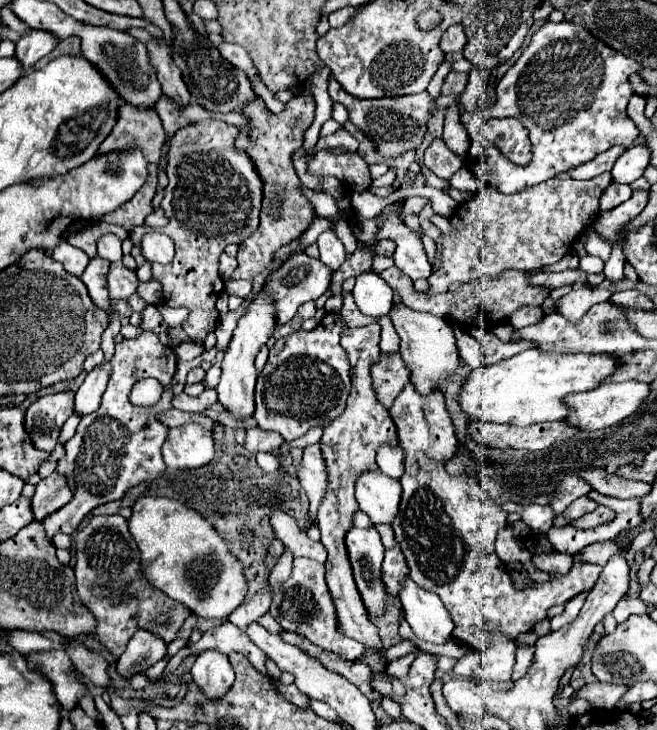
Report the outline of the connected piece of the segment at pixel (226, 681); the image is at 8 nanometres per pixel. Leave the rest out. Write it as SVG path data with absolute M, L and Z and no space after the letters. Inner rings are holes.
M204 650L198 654L192 666L192 676L208 698L220 698L234 680L228 656L216 650Z

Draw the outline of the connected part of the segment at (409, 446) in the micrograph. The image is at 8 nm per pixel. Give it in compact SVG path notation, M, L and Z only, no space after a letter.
M408 384L400 396L396 398L396 404L390 408L392 420L396 420L400 446L404 450L404 474L400 478L402 484L402 502L400 512L392 524L396 542L400 544L406 564L410 568L412 580L420 584L422 588L428 588L430 592L438 594L444 602L452 622L454 632L452 636L460 642L466 642L472 648L488 648L490 638L500 632L508 638L516 638L524 632L530 632L534 624L542 622L546 618L546 610L556 604L564 604L578 592L584 592L594 586L596 576L600 574L598 564L582 564L574 562L568 574L548 572L548 582L532 582L532 586L518 588L512 580L508 566L500 562L500 558L494 554L494 540L500 530L506 528L508 514L502 510L502 506L486 496L478 480L468 478L452 478L444 470L446 458L454 456L456 452L456 438L454 438L454 426L450 420L450 414L444 406L444 396L440 392L432 392L430 396L422 398L412 384Z

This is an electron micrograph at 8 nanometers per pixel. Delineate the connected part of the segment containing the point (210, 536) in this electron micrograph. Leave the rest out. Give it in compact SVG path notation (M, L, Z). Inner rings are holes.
M142 496L132 506L130 532L142 554L148 582L202 618L224 620L246 596L246 578L226 542L198 512L160 496Z

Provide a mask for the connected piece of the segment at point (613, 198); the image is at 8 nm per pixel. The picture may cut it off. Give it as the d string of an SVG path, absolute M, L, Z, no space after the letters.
M612 182L600 196L600 210L612 210L616 208L618 204L626 202L632 194L632 188L628 184L618 184L618 182Z

